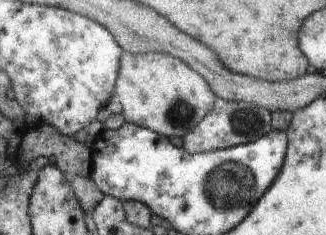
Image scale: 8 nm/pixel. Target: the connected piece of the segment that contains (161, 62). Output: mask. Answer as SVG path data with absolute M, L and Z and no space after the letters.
M153 52L122 54L115 92L128 123L147 127L168 139L189 135L213 110L216 95L209 82L190 65L178 57Z

